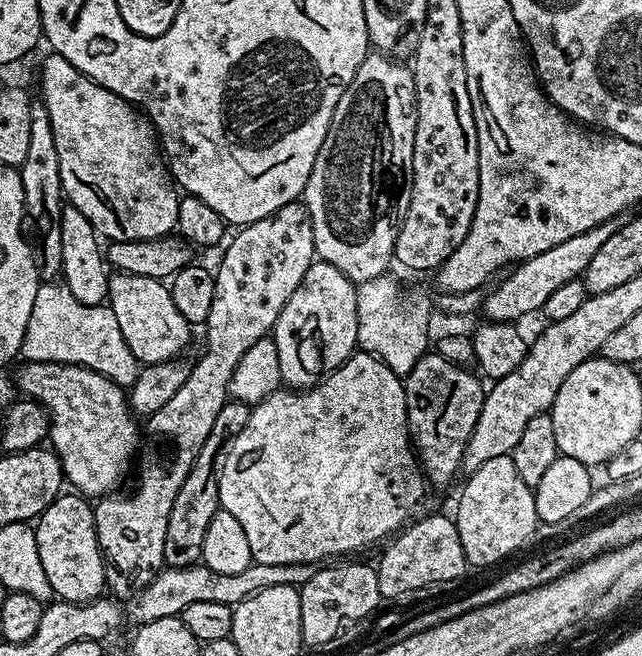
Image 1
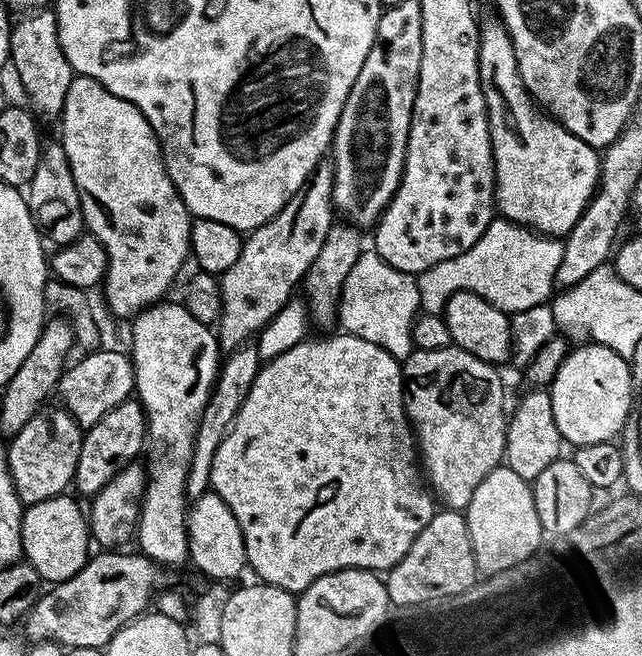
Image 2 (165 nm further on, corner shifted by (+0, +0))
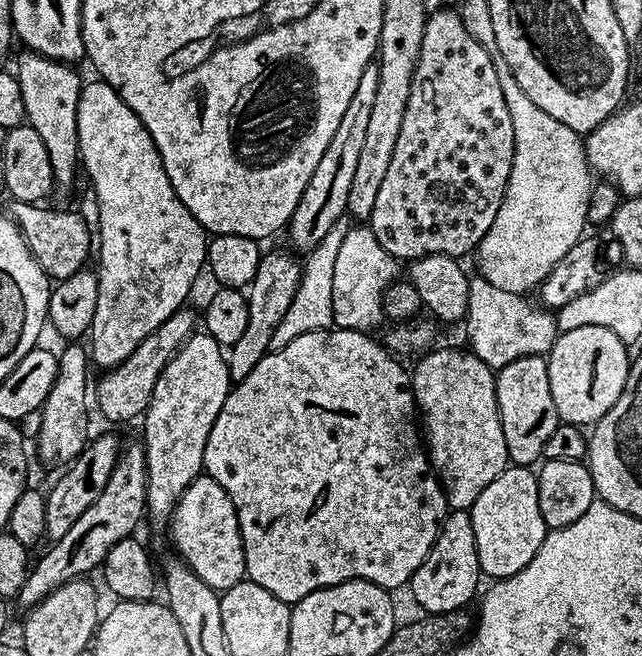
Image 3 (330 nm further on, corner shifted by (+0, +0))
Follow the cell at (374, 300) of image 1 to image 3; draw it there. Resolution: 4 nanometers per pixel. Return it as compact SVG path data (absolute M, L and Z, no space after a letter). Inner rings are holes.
M358 224L348 231L341 249L338 250L337 261L334 265L333 305L331 306L333 325L356 331L373 331L372 328L385 319L381 298L385 289L399 277L398 268L400 268L399 261L383 249L382 244L374 238L371 227Z

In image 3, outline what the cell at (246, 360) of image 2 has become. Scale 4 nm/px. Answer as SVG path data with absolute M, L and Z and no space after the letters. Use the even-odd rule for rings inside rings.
M265 251L260 257L258 274L254 274L252 283L246 289L248 298L248 317L246 318L246 331L242 338L234 342L226 352L228 361L228 373L233 382L239 382L262 362L262 358L270 351L270 338L274 338L274 329L278 322L282 322L286 310L290 310L290 302L294 302L294 294L300 285L300 273L302 264L299 259L295 260L288 252Z

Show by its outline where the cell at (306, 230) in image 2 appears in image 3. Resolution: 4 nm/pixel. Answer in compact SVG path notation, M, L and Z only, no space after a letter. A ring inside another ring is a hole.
M373 62L366 66L366 70L362 70L358 90L354 90L354 98L350 98L350 106L346 106L346 114L342 114L342 122L338 122L338 130L334 130L334 138L330 138L326 154L322 154L322 162L318 162L291 220L286 225L286 233L292 239L293 249L301 248L301 253L304 254L311 252L314 246L318 246L318 242L322 242L322 237L330 231L330 226L334 226L334 222L338 222L338 218L347 213L350 181L354 178L354 170L358 170L358 157L366 138L370 114L374 111L374 93L377 91L378 63Z

